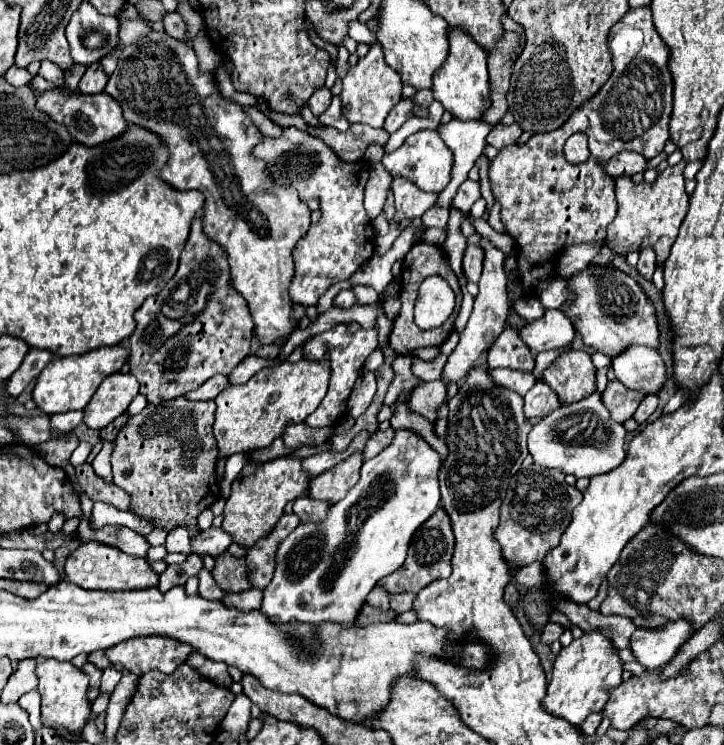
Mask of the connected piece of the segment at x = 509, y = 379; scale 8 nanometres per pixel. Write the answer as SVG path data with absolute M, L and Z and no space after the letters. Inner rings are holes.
M488 370L488 376L492 378L492 382L496 382L502 388L514 390L520 396L524 396L532 386L534 386L534 376L526 374L526 372L518 372L518 370Z

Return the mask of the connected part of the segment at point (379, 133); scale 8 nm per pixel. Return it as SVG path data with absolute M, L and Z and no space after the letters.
M352 124L348 132L338 132L336 128L330 126L308 126L312 136L322 138L338 156L352 160L364 158L364 152L370 144L380 144L386 146L388 142L388 132L384 128L368 128L366 124Z

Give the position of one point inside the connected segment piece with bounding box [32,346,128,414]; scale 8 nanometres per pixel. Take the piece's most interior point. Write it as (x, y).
(66, 384)

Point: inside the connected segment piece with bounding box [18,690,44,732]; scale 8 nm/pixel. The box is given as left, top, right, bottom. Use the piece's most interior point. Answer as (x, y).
(31, 701)

